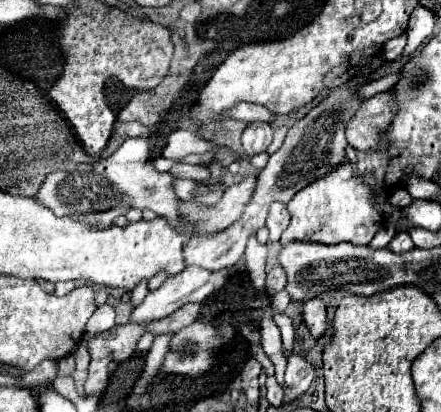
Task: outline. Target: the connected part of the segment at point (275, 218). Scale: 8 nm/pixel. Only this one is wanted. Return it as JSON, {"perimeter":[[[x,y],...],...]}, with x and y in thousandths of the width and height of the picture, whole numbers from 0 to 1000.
{"perimeter":[[[624,490],[610,505],[610,524],[605,524],[605,553],[610,553],[610,583],[633,583],[637,563],[655,549],[655,515],[651,500],[642,493]]]}

